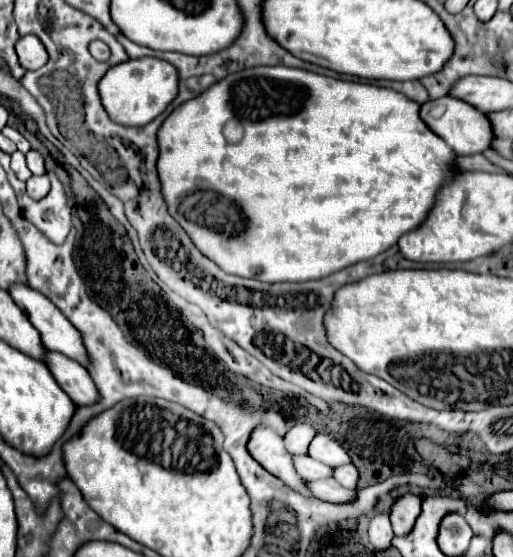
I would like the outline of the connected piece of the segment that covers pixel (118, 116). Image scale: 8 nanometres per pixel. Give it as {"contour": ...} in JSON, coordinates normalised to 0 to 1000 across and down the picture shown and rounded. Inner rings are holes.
{"contour":[[[310,104],[244,108],[228,118],[216,118],[189,154],[197,183],[205,187],[205,197],[220,219],[240,226],[283,226],[345,172],[345,126]]]}

